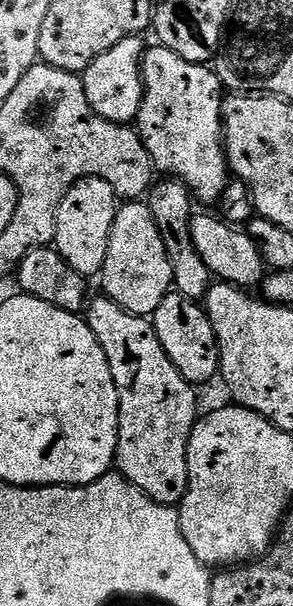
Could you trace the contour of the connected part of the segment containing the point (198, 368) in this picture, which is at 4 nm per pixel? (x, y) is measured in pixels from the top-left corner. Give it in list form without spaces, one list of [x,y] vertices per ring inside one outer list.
[[[170,293],[151,315],[150,322],[158,333],[158,341],[162,341],[162,349],[166,349],[170,361],[176,366],[178,373],[182,373],[187,383],[199,385],[217,378],[220,369],[220,348],[216,346],[216,334],[208,319],[207,310],[197,300]]]

